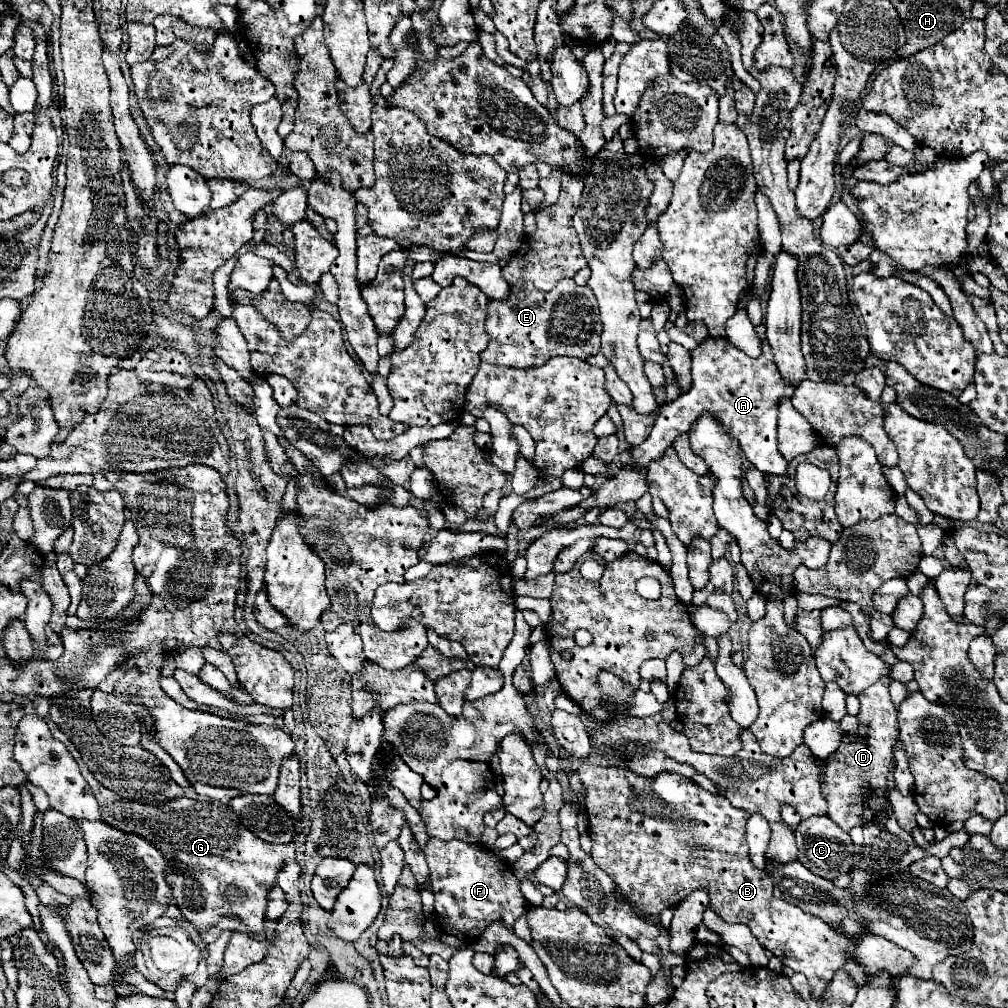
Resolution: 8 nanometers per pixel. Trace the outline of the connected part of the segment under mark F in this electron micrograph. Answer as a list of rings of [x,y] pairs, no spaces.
[[[429,838],[425,844],[425,860],[431,874],[439,926],[448,934],[451,934],[453,928],[453,934],[457,930],[473,940],[480,937],[493,922],[501,922],[505,928],[513,928],[513,924],[529,910],[511,864],[499,860],[487,846],[481,846],[481,842],[443,842]]]

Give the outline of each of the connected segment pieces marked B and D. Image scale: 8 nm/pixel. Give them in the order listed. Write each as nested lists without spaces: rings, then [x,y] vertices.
[[[581,764],[577,768],[579,780],[587,790],[585,798],[585,812],[589,818],[589,838],[593,842],[591,856],[597,866],[601,866],[621,890],[621,896],[635,906],[639,914],[645,916],[659,916],[661,910],[677,906],[695,886],[705,886],[711,894],[711,910],[717,912],[725,922],[731,924],[745,924],[751,928],[753,936],[759,944],[773,952],[785,966],[793,968],[795,972],[805,974],[814,997],[820,998],[828,984],[835,976],[835,972],[843,966],[843,952],[855,950],[859,964],[871,972],[887,972],[891,976],[905,974],[913,964],[915,958],[911,952],[901,950],[893,942],[869,934],[863,936],[859,942],[843,938],[835,928],[819,920],[817,916],[805,914],[797,906],[775,900],[773,898],[773,882],[767,878],[765,870],[757,870],[749,860],[749,846],[745,840],[745,824],[747,814],[735,810],[727,798],[721,794],[711,794],[703,790],[689,778],[679,774],[657,774],[655,778],[635,778],[635,773],[620,766],[591,766]]]
[[[900,661],[897,664],[890,666],[891,677],[883,678],[875,684],[869,686],[861,696],[861,712],[857,716],[859,720],[859,732],[857,734],[845,734],[839,750],[827,760],[825,766],[825,784],[821,784],[821,792],[823,798],[829,804],[829,812],[827,816],[839,824],[841,830],[849,832],[853,826],[861,826],[865,822],[875,822],[877,826],[881,826],[881,830],[885,830],[885,820],[881,818],[881,812],[885,810],[885,806],[889,804],[889,790],[887,790],[887,772],[889,766],[893,762],[893,744],[897,742],[897,734],[899,734],[899,724],[897,724],[897,710],[891,702],[889,696],[889,682],[898,680],[900,682],[913,680],[913,667],[908,662]]]

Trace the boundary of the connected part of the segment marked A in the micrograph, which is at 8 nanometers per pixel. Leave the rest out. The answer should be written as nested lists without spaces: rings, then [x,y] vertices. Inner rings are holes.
[[[757,326],[757,332],[763,338],[763,352],[759,358],[749,358],[731,342],[723,338],[707,338],[699,344],[699,348],[693,350],[693,386],[689,392],[681,394],[677,400],[667,402],[659,408],[659,416],[655,420],[655,426],[649,434],[649,438],[635,446],[631,450],[631,462],[625,464],[615,476],[611,476],[607,482],[603,482],[597,492],[591,494],[591,498],[581,500],[579,506],[573,506],[571,510],[557,512],[547,518],[539,518],[537,526],[557,526],[565,528],[577,520],[583,518],[585,512],[591,508],[609,508],[619,502],[635,502],[647,492],[647,466],[653,460],[659,460],[665,456],[665,450],[675,442],[677,436],[685,434],[695,418],[703,414],[703,410],[715,414],[723,428],[739,440],[741,450],[745,452],[745,458],[755,466],[759,472],[767,474],[783,474],[787,470],[785,458],[777,450],[777,434],[775,434],[775,422],[777,422],[777,408],[779,398],[791,398],[795,388],[787,386],[783,378],[779,376],[779,370],[773,362],[771,348],[765,342],[765,326]]]

